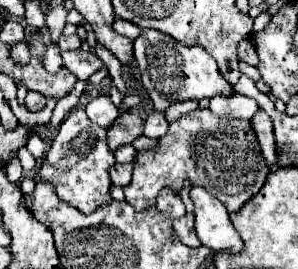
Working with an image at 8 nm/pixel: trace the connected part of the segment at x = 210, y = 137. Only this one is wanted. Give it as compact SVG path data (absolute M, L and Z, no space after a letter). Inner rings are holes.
M208 107L206 109L196 109L188 115L182 115L180 119L170 123L168 133L158 139L158 149L154 151L138 151L138 159L134 165L134 173L132 173L132 181L130 185L124 187L124 199L136 209L148 209L156 203L156 195L160 193L160 189L170 187L176 193L180 193L182 183L186 179L192 181L192 185L200 185L204 187L208 193L212 193L214 197L218 197L226 209L230 213L236 213L240 209L240 205L244 205L252 195L256 195L266 177L268 177L270 169L260 153L260 145L256 141L256 133L252 129L252 121L244 121L244 119L236 119L236 117L216 117Z

